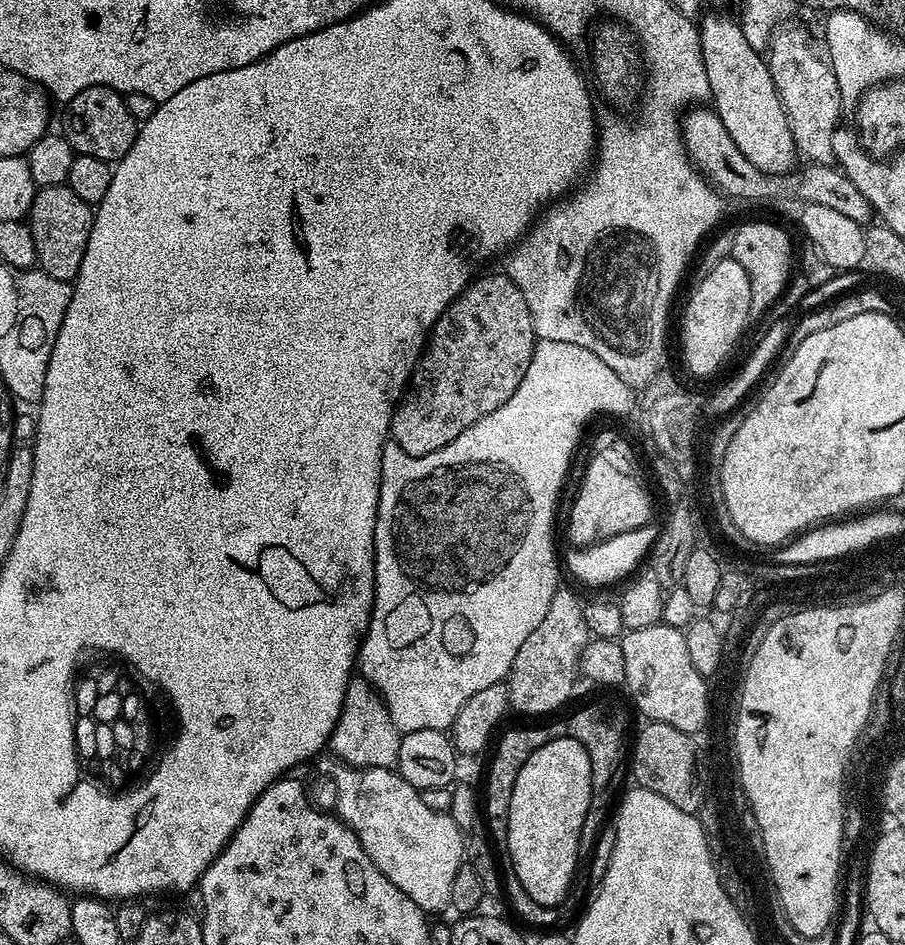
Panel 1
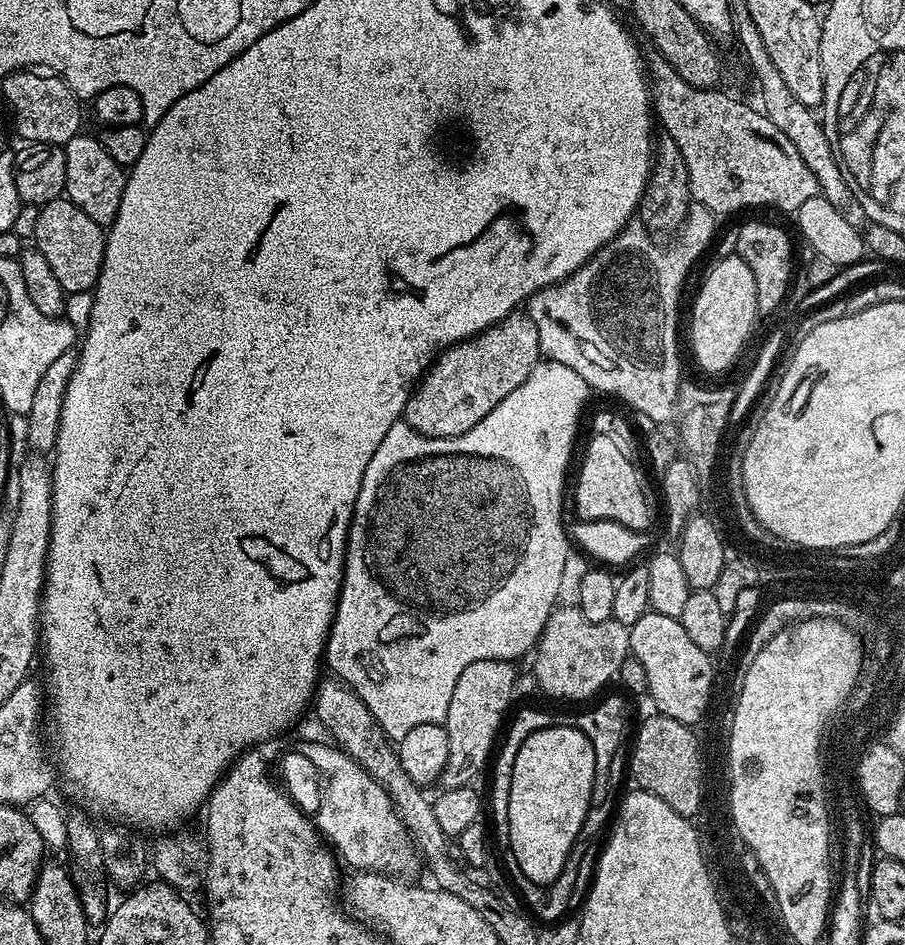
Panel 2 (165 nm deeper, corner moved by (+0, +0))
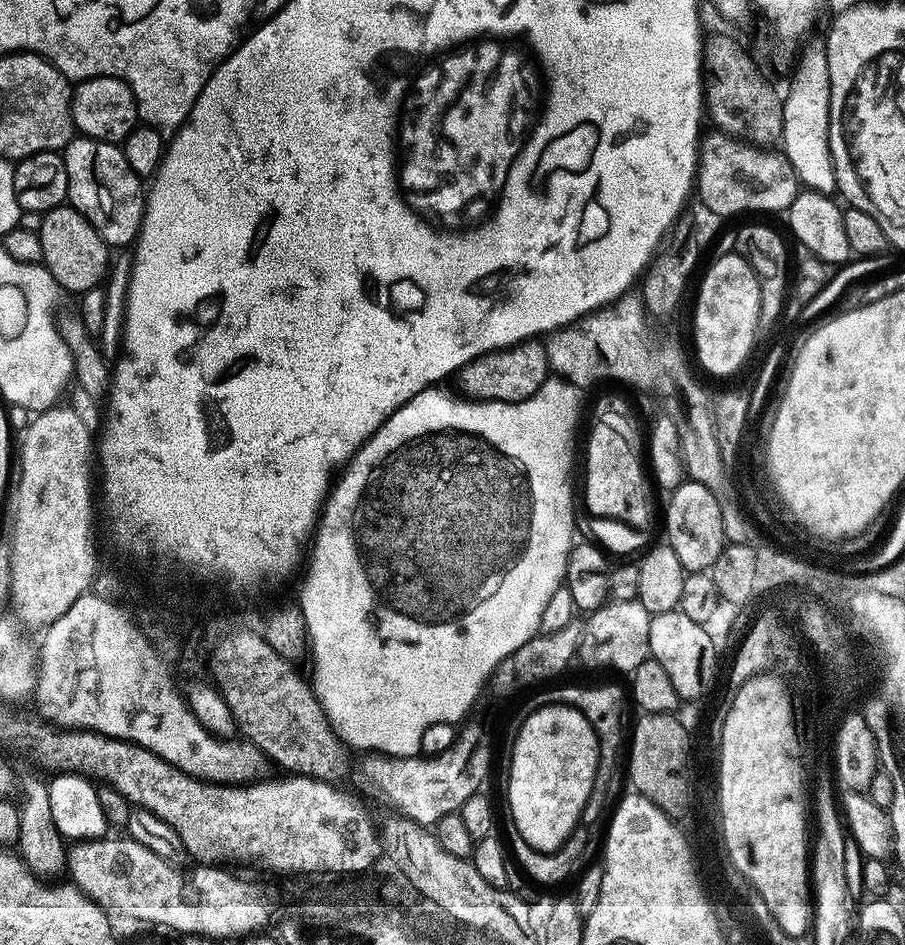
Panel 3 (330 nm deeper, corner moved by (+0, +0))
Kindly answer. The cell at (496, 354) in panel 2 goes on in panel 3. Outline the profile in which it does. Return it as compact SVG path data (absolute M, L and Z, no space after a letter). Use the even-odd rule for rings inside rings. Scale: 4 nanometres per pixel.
M533 338L516 344L513 348L504 348L498 352L488 352L477 360L472 360L460 369L458 380L464 383L469 397L477 400L497 400L507 404L517 404L536 395L537 390L550 379L548 349L539 339Z

